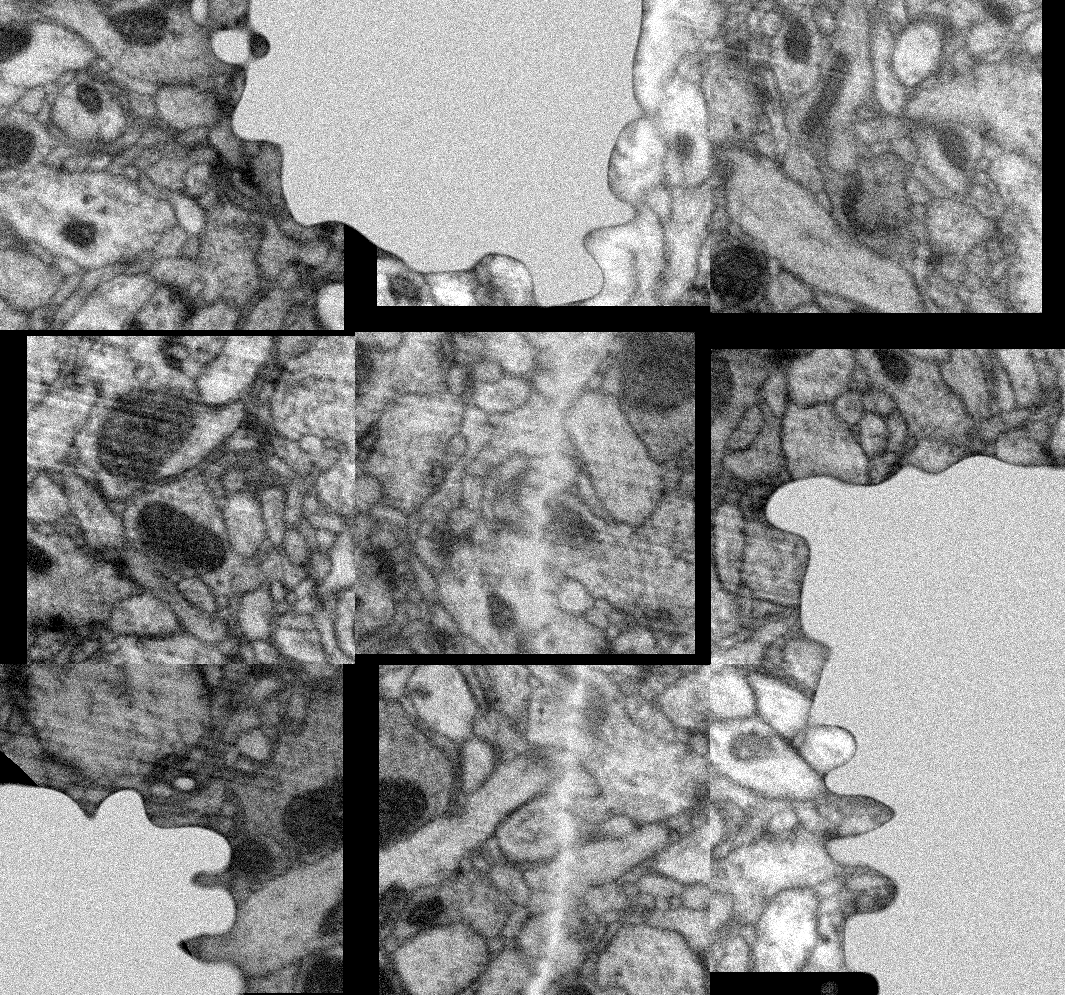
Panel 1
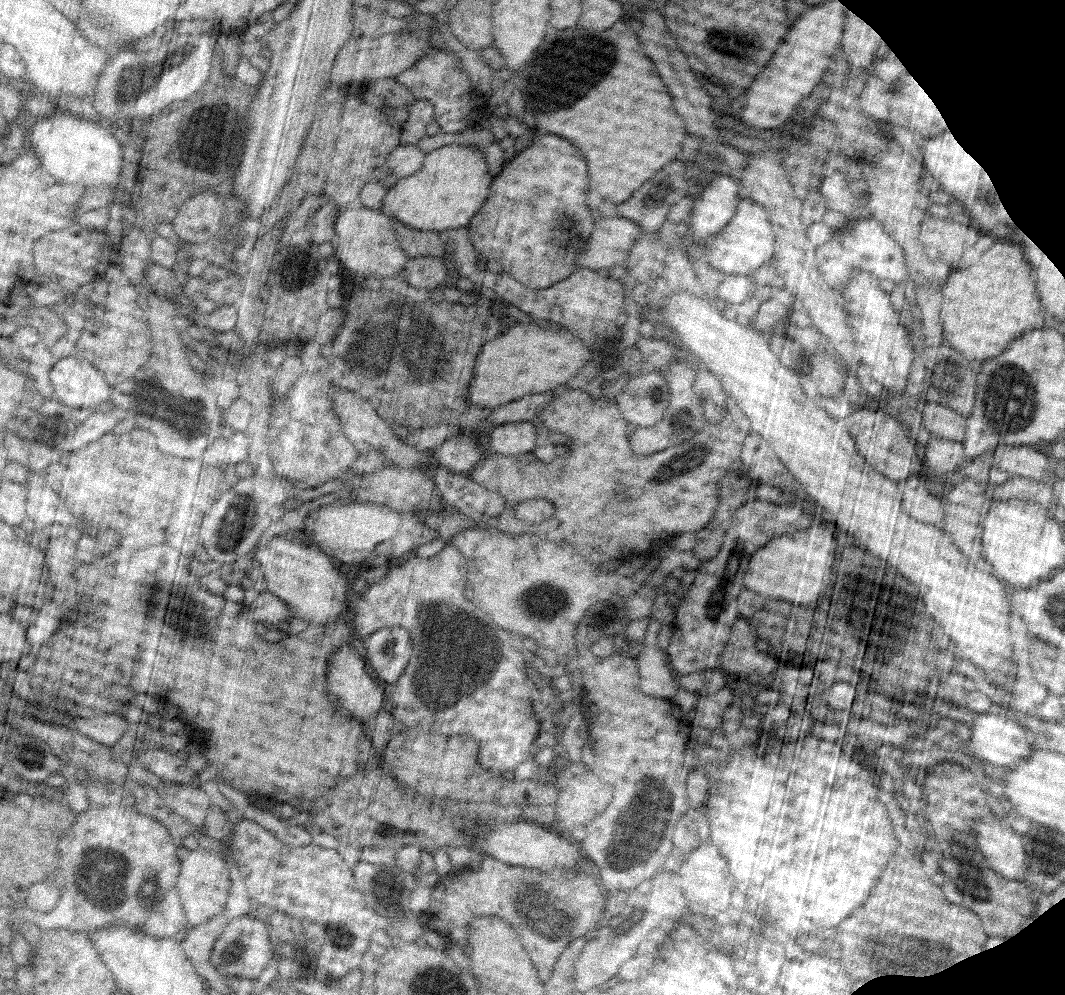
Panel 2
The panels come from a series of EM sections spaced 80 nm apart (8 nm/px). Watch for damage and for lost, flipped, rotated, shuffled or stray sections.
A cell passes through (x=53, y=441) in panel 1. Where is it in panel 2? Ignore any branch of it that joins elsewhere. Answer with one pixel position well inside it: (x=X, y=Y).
(x=497, y=960)

